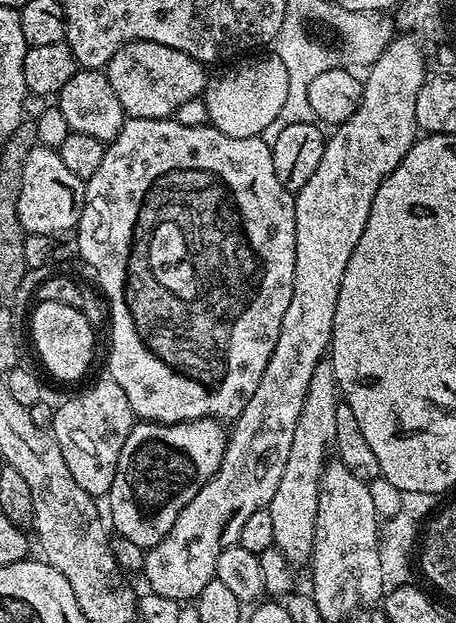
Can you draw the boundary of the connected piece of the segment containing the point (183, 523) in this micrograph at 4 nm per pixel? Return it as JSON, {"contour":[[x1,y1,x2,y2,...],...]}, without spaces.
{"contour":[[396,36,391,39,385,52,381,52,378,60,366,71,367,78,365,74,362,79,363,95,361,96,361,104,357,104,357,112,353,112,353,116,349,116,349,120,345,120,330,131,331,134,329,134,325,144,325,152,321,152,321,164,317,164,317,172,313,172,313,176,309,176,309,181,305,183,305,188,301,188,294,195,295,223,297,224,297,264,293,268,293,300,289,300,289,308,281,320,281,332,277,332,277,344,273,344,273,356,269,356,269,364,265,364,265,372,261,372,261,381,257,383,257,389,253,391,253,396,249,396,249,404,245,404,239,417,234,419,232,426,235,427,230,427,227,447,217,472,204,484,201,492,197,492,197,496,193,496,193,500,189,500,189,504,185,504,181,516,177,516,177,524,173,524,173,528,167,533,165,540,161,540,161,544,151,547,144,553,141,574,142,577,147,577,147,582,151,585,148,586,150,593,169,596,181,604,193,600,201,592,201,588,205,588,205,584,209,584,209,580,216,577,215,569,220,550,229,549,236,545,245,520,249,520,249,516,253,516,253,512,268,509,270,501,273,500,273,494,277,491,277,484,280,483,281,476,284,475,285,460,289,460,289,448,293,445,293,428,297,428,297,416,301,416,301,408,305,408,305,392,309,392,309,380,313,380,313,368,317,368,317,364,324,361,331,344,333,316,337,312,337,296,341,296,341,280,345,280,345,268,349,268,349,256,353,256,353,248,357,248,357,240,361,240,361,232,365,232,365,220,369,220,369,208,373,208,373,196,377,196,377,188,381,188,383,181,395,171,397,164,401,164,401,160,405,160,409,148,417,140,417,131,419,130,417,112,415,111,417,96,429,77,427,66,423,63,423,52,425,53,424,47,414,37]]}

